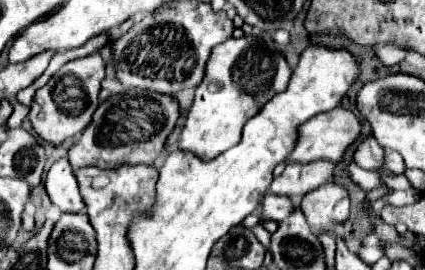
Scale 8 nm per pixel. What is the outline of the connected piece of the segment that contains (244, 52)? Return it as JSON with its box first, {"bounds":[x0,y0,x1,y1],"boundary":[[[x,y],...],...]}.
{"bounds":[180,36,290,160],"boundary":[[[252,36],[230,38],[216,46],[206,66],[206,76],[196,88],[194,102],[188,110],[184,130],[180,134],[180,150],[192,152],[200,160],[212,160],[224,150],[240,142],[240,134],[248,118],[256,116],[260,108],[278,92],[284,92],[290,80],[290,68],[282,54],[270,54]]]}

